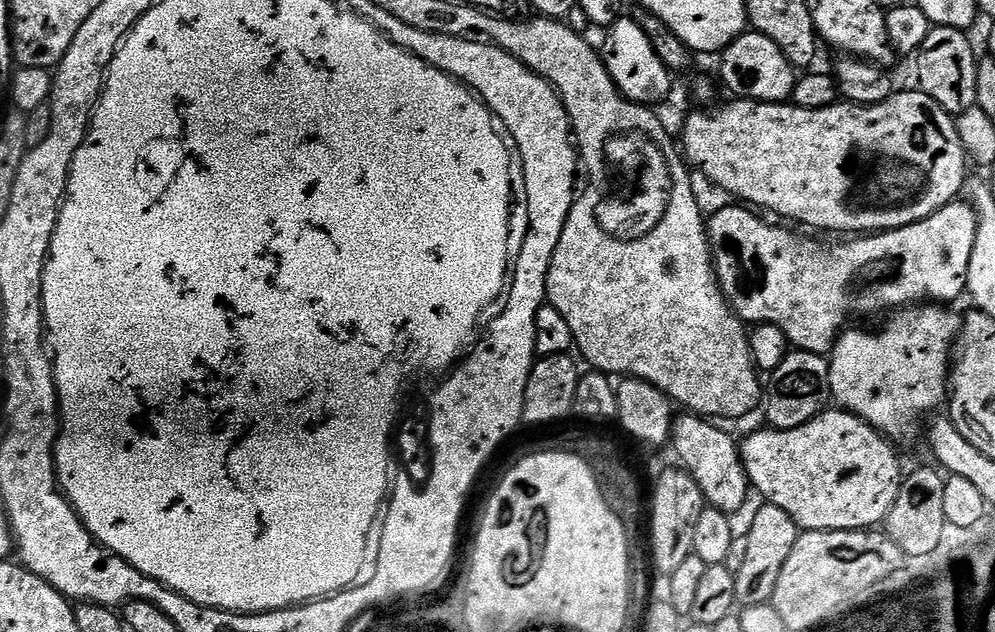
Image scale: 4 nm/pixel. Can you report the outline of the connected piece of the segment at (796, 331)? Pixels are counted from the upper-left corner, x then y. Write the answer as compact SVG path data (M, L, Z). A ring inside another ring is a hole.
M963 199L953 200L942 206L942 210L910 226L848 238L845 244L836 244L833 248L804 236L795 236L784 228L775 228L759 220L755 211L744 208L724 208L707 217L708 246L716 282L724 292L728 307L745 325L778 326L793 349L827 357L837 336L847 325L844 323L855 316L876 316L879 312L891 313L921 302L948 302L944 300L956 300L965 295L965 277L976 241L976 212Z

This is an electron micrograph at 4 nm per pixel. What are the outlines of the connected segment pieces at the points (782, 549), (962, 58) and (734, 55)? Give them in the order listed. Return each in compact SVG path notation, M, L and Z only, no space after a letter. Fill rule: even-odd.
M767 502L761 505L752 516L752 525L746 529L746 559L736 571L734 582L737 605L744 608L771 601L774 586L778 586L778 574L782 574L782 566L786 566L786 558L790 558L790 550L794 550L794 542L801 534L801 529L796 527L794 518L790 518L786 510Z
M937 28L926 34L926 40L914 53L916 60L916 80L919 91L925 92L942 110L949 114L959 114L977 107L975 98L975 76L978 53L968 41L969 33L959 28Z
M746 30L730 46L726 46L723 52L719 53L720 80L733 93L733 97L741 100L760 100L763 104L778 104L787 101L791 97L794 86L798 79L797 69L760 32Z

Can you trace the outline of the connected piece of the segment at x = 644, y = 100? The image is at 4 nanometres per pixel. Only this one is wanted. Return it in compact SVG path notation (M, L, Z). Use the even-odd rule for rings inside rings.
M622 18L614 22L603 33L604 45L599 45L598 51L604 61L610 78L616 84L616 89L635 104L657 106L672 92L673 73L662 66L662 58L654 54L654 46L650 46L650 38L642 34L642 26L630 18Z

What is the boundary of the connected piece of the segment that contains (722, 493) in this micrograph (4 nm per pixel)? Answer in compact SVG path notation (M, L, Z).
M680 414L672 421L670 448L676 451L679 467L691 474L701 487L705 501L711 507L729 514L736 511L748 500L750 485L748 475L740 462L740 446L737 437L723 432L719 423L695 414Z

